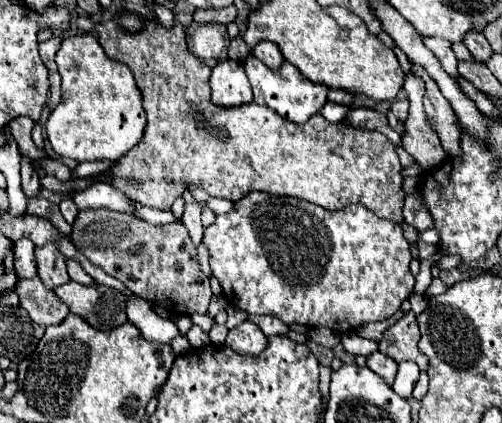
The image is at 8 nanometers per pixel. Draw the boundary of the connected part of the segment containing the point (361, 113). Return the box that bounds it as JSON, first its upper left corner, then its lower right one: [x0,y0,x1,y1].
[345,107,401,145]

